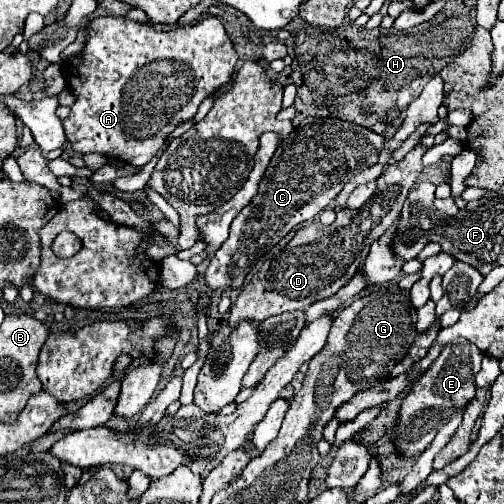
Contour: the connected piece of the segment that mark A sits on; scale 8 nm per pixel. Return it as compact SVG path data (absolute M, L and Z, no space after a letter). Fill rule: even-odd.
M98 16L86 24L86 44L76 54L64 60L62 72L76 102L70 106L70 116L64 120L66 136L72 150L78 154L98 152L116 156L132 166L148 164L164 140L176 126L188 122L204 98L226 86L234 74L238 54L228 38L222 22L216 16L206 16L196 24L162 30L150 22L134 22L128 18Z

